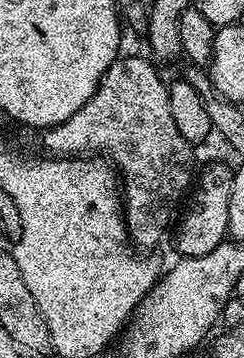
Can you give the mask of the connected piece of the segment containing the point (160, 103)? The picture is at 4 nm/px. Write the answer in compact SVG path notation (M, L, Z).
M120 56L109 71L105 71L85 107L65 119L65 123L42 134L48 154L57 157L102 155L114 166L125 198L123 220L127 222L128 238L143 251L154 250L151 248L162 239L163 232L172 228L173 218L193 185L193 147L181 139L181 131L177 131L173 123L168 82L159 78L156 66L148 61L143 57Z

